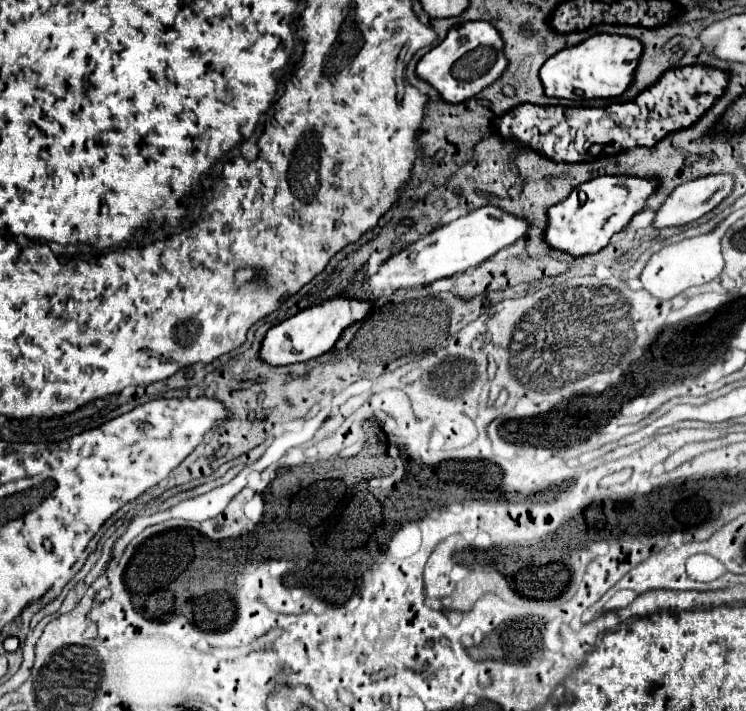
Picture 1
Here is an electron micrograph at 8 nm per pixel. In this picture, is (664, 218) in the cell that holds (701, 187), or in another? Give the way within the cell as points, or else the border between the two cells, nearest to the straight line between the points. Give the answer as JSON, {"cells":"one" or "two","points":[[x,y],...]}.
{"cells":"one","points":[[682,206]]}

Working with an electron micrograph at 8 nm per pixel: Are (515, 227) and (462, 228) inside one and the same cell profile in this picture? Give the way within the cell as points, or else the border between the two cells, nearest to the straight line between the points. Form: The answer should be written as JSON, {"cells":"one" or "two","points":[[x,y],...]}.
{"cells":"one","points":[[489,224]]}

